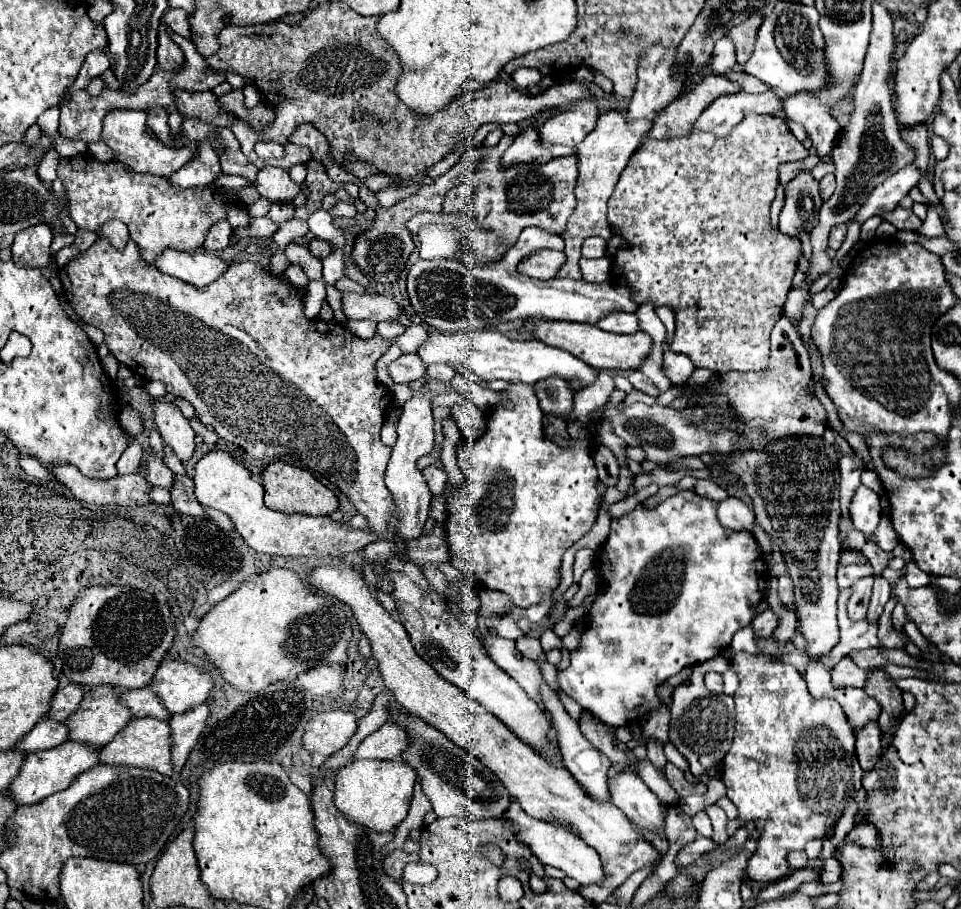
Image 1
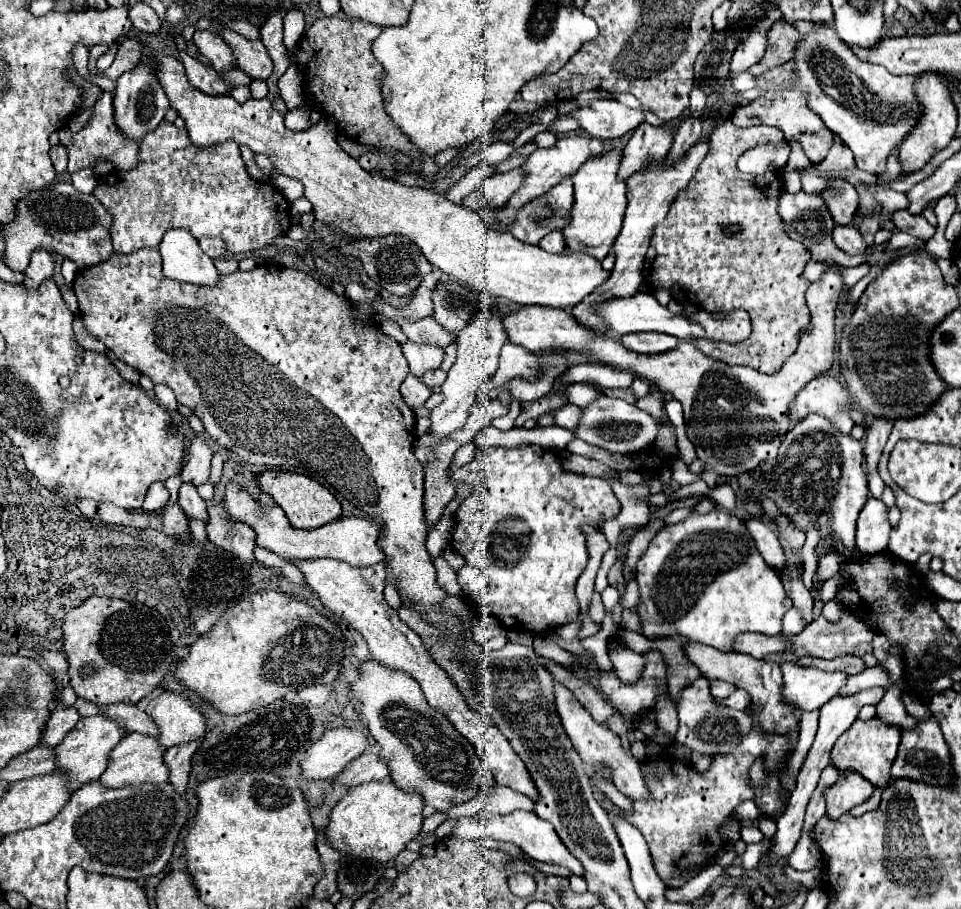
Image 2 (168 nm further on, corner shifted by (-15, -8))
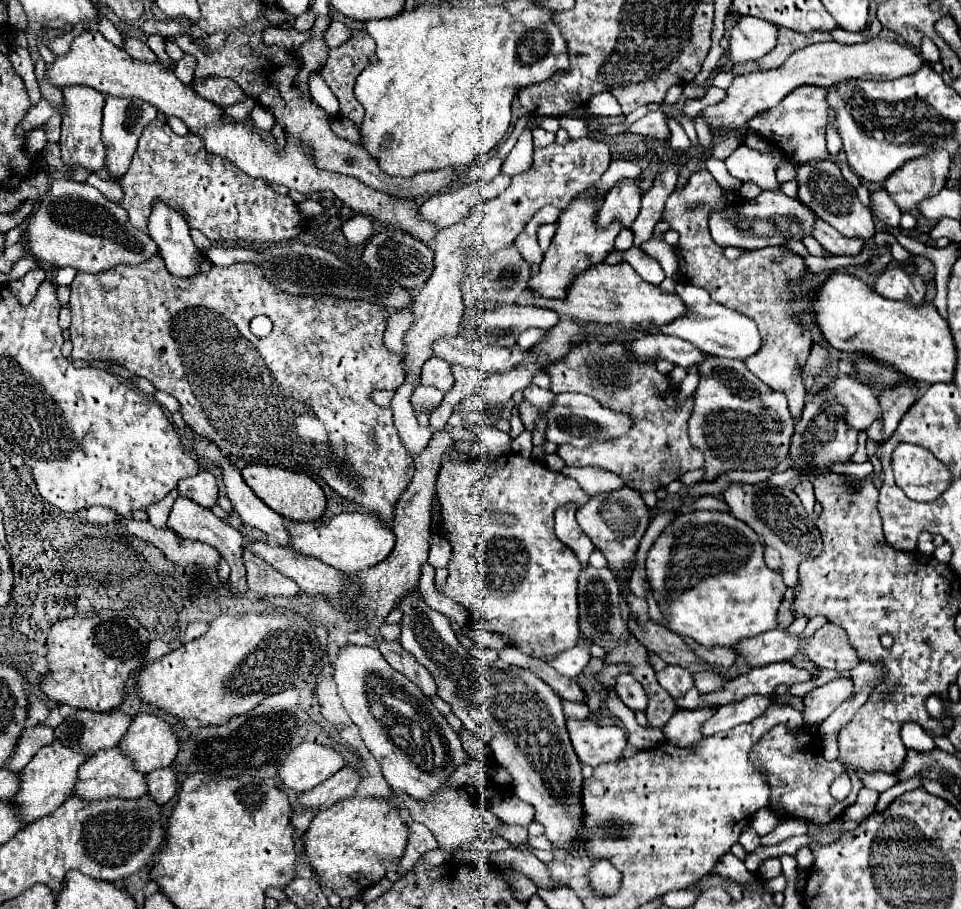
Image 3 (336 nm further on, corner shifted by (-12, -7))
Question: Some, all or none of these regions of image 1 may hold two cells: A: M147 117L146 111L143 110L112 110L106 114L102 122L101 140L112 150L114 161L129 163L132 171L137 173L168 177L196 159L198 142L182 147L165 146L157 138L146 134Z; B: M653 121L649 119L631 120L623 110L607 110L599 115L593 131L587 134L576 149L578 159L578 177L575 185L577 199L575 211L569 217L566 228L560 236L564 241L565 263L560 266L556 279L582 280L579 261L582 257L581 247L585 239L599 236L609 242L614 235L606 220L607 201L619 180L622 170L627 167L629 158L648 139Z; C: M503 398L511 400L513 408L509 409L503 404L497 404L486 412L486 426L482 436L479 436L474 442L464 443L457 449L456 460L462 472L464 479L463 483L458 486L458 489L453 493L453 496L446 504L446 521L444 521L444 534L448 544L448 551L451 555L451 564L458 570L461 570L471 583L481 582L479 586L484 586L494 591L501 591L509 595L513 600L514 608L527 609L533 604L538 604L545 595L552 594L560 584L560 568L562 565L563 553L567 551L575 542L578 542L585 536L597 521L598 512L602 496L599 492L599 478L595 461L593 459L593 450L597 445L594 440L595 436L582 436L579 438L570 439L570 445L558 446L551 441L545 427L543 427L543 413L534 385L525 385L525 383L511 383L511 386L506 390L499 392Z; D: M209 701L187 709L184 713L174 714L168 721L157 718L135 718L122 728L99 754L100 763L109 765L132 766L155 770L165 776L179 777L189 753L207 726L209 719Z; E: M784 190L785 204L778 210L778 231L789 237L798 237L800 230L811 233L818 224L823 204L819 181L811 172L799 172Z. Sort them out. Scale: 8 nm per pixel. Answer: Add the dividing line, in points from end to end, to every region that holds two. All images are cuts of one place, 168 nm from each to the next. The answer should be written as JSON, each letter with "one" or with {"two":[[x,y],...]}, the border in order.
{"A":"one","B":"one","C":"one","D":{"two":[[168,721],[171,729],[171,762],[175,775]]},"E":"one"}

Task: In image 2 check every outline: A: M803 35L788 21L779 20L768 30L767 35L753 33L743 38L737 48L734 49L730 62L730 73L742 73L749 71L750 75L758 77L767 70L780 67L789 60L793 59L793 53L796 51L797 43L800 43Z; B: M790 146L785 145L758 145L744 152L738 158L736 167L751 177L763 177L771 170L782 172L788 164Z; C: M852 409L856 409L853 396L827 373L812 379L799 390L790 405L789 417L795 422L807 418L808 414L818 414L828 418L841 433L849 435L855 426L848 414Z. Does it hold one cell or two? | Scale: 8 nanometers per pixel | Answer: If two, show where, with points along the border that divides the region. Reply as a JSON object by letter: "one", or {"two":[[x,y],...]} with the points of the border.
{"A":{"two":[[767,35],[767,47],[763,55],[749,70]]},"B":"one","C":"one"}

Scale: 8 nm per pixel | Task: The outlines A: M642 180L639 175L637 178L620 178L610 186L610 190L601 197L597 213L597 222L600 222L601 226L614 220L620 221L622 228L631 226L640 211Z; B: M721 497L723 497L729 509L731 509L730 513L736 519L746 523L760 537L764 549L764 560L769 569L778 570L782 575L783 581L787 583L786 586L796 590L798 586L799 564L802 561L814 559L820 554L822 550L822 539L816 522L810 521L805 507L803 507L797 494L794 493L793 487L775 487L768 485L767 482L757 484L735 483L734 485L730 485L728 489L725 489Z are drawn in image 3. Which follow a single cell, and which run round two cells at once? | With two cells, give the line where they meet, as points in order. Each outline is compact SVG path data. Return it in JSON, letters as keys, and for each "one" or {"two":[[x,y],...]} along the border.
{"A":"one","B":{"two":[[763,544],[770,545],[779,554],[779,570]]}}

